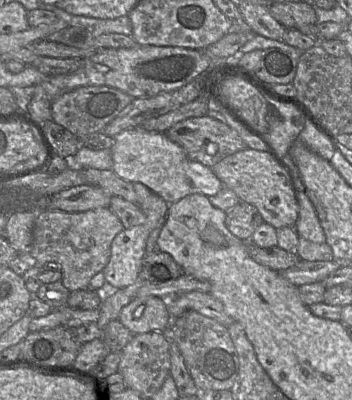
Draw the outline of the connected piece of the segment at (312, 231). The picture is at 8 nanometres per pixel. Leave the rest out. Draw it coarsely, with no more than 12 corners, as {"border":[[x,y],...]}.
{"border":[[290,157],[281,160],[296,190],[298,236],[325,243],[324,230],[312,202],[305,193],[299,170]]}

